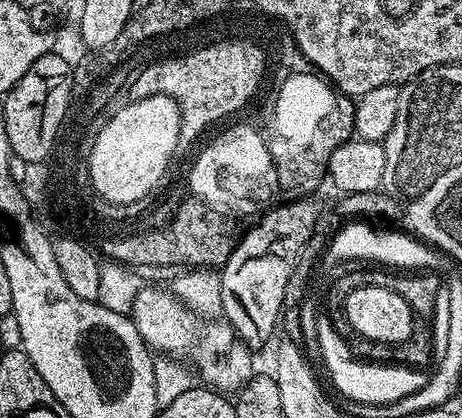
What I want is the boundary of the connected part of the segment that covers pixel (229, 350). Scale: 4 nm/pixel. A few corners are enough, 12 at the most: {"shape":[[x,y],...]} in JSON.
{"shape":[[143,288],[132,319],[162,354],[183,348],[209,387],[234,394],[255,375],[224,318],[185,340],[173,291]]}

